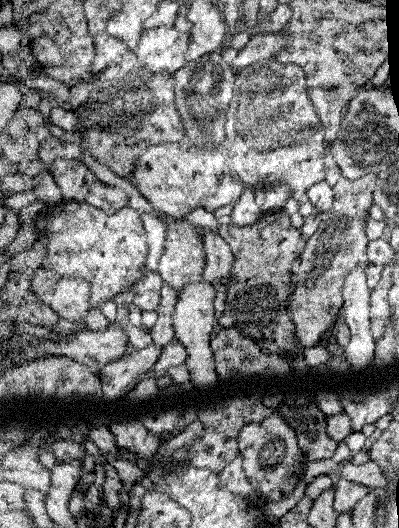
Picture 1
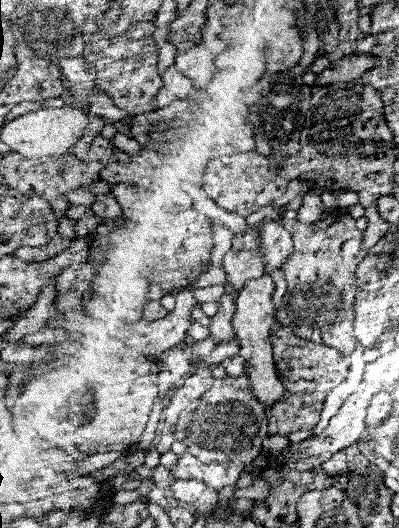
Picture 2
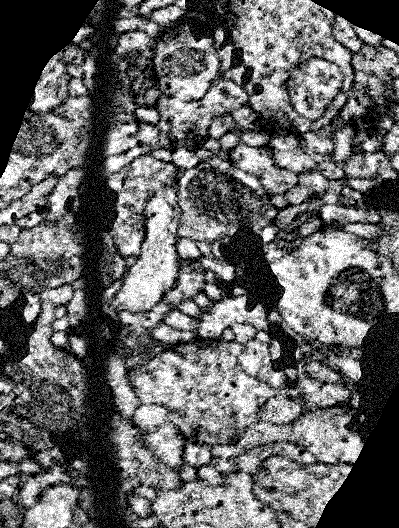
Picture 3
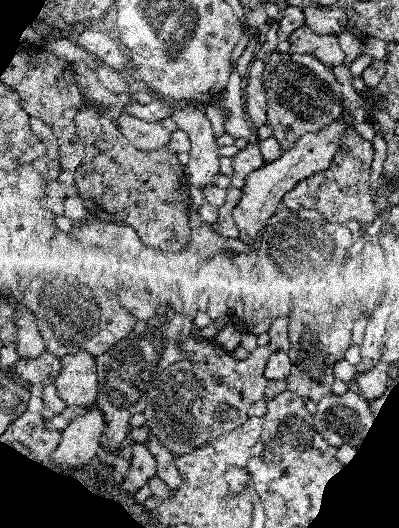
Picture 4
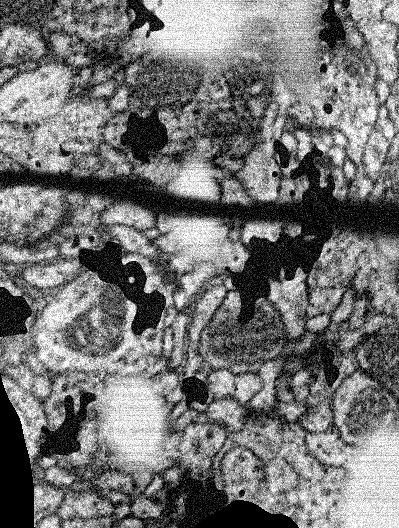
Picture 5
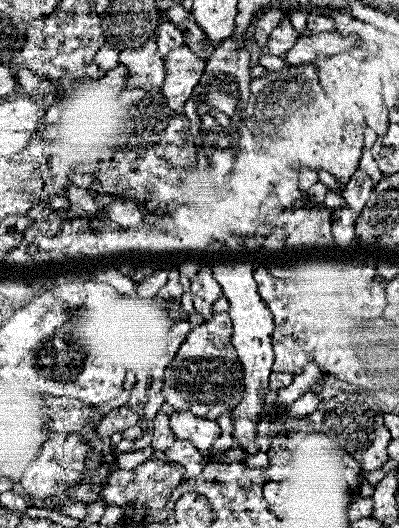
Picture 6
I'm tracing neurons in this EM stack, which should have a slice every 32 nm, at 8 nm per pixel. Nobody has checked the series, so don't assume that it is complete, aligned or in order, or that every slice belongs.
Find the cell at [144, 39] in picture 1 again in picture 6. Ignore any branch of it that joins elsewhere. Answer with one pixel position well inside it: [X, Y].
[183, 70]

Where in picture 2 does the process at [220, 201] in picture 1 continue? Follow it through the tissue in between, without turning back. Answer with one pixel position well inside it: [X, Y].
[297, 189]

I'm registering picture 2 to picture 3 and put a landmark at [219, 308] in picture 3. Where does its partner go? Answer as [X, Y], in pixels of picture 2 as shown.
[189, 321]

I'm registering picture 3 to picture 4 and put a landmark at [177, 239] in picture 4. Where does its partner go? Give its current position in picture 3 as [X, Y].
[138, 369]

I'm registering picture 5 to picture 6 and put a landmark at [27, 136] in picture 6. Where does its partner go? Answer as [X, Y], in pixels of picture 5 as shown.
[62, 98]

